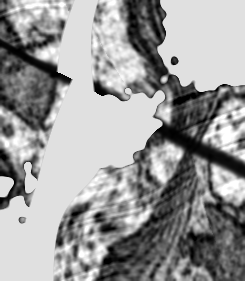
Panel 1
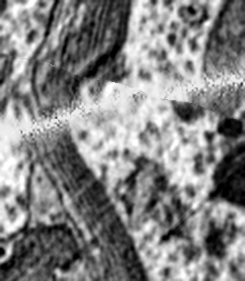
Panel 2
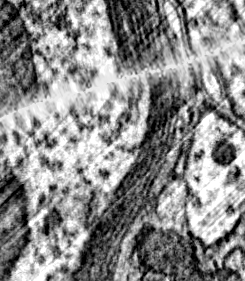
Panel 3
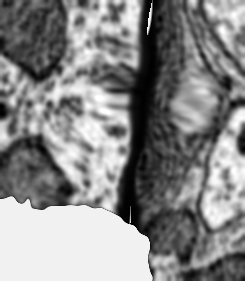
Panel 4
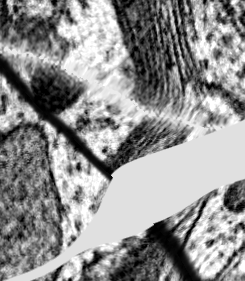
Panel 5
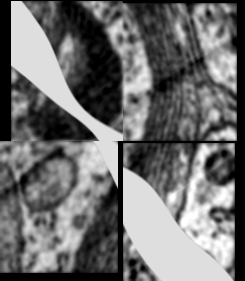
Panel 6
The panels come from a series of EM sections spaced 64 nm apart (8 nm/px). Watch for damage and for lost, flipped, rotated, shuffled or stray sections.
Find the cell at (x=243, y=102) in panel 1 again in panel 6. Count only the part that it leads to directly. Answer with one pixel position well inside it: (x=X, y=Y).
(x=220, y=173)

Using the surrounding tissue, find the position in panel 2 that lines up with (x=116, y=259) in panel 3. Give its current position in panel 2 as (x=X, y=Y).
(x=101, y=257)

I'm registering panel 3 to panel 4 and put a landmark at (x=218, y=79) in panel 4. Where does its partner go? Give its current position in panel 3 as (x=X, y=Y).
(x=196, y=97)

